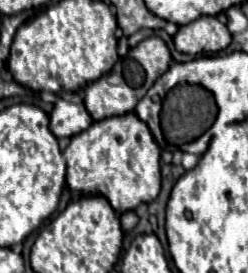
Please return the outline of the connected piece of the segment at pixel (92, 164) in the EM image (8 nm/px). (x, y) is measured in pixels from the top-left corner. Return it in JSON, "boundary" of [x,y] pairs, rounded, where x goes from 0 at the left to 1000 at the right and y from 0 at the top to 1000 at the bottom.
{"boundary":[[[536,410],[504,425],[456,425],[423,432],[407,447],[375,447],[351,476],[294,498],[278,535],[254,549],[254,571],[270,586],[270,681],[286,703],[319,718],[415,718],[448,747],[464,777],[512,777],[544,769],[560,747],[617,740],[649,696],[649,579],[641,579],[641,535],[617,520],[617,498],[601,491],[601,469],[585,447],[569,447]]]}

